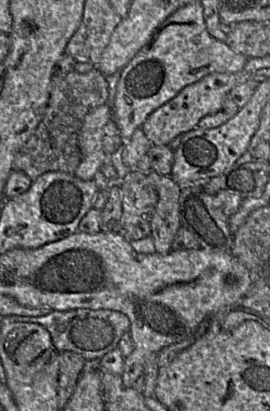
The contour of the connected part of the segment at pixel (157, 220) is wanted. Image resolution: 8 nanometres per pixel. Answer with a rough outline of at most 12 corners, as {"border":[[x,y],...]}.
{"border":[[144,173],[158,194],[150,219],[155,252],[168,254],[181,227],[181,187]]}

